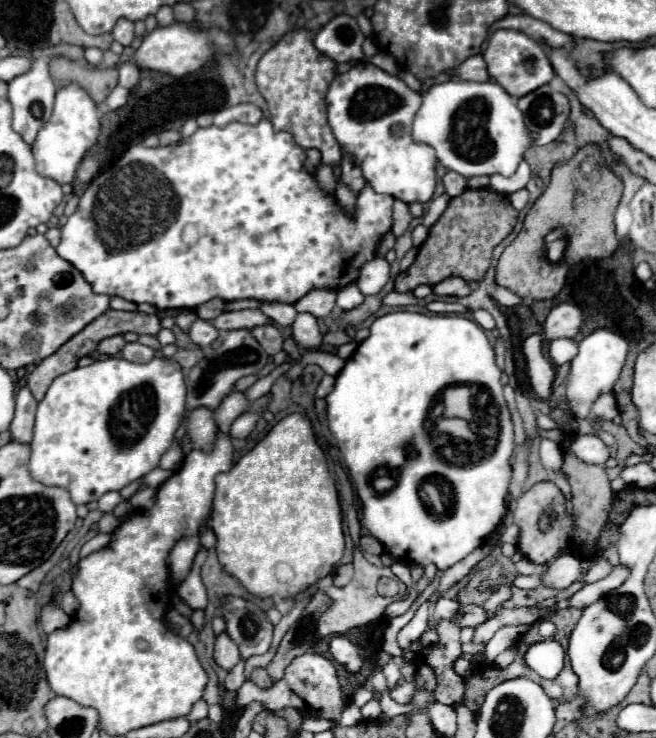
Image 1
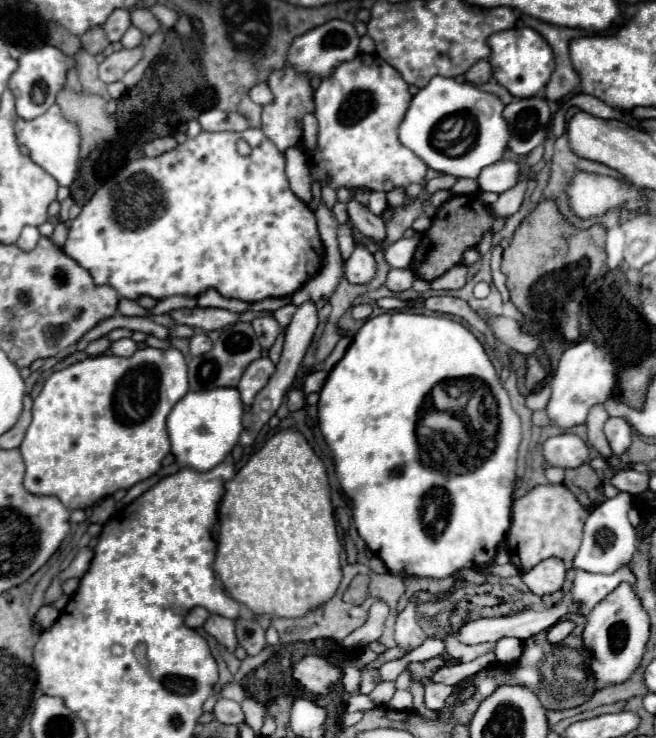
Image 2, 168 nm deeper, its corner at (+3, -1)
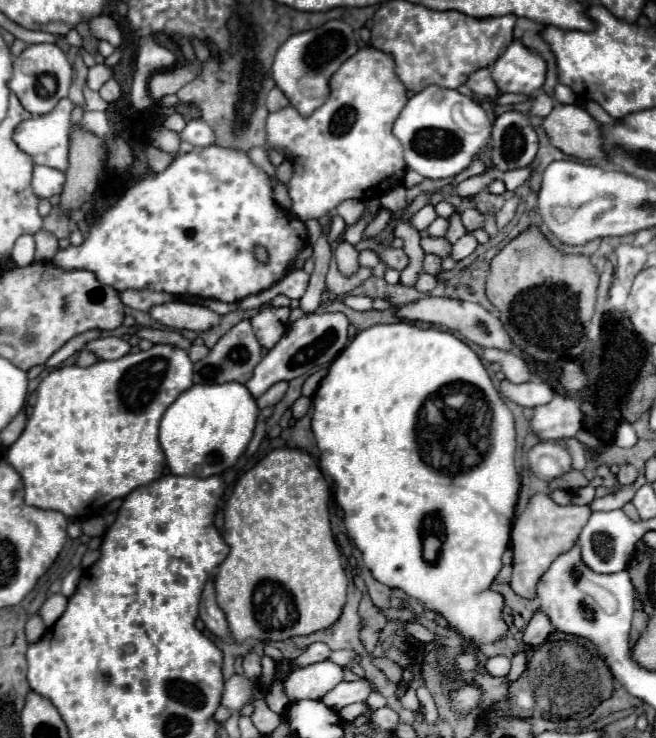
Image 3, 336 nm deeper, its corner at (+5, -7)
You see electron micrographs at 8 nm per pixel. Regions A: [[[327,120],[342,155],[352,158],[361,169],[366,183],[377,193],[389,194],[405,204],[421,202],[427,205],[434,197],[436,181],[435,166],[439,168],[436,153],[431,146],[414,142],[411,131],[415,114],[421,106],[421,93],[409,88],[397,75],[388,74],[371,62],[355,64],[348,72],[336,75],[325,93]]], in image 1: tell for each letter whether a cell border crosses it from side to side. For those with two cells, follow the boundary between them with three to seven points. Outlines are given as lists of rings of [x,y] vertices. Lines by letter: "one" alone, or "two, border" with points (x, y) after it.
A: one

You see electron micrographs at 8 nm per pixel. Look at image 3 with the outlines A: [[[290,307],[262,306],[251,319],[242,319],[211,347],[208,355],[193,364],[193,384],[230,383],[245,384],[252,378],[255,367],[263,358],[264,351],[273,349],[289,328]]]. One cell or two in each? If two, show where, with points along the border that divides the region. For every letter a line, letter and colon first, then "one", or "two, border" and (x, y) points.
A: two, border (249, 320), (257, 341), (264, 350)

